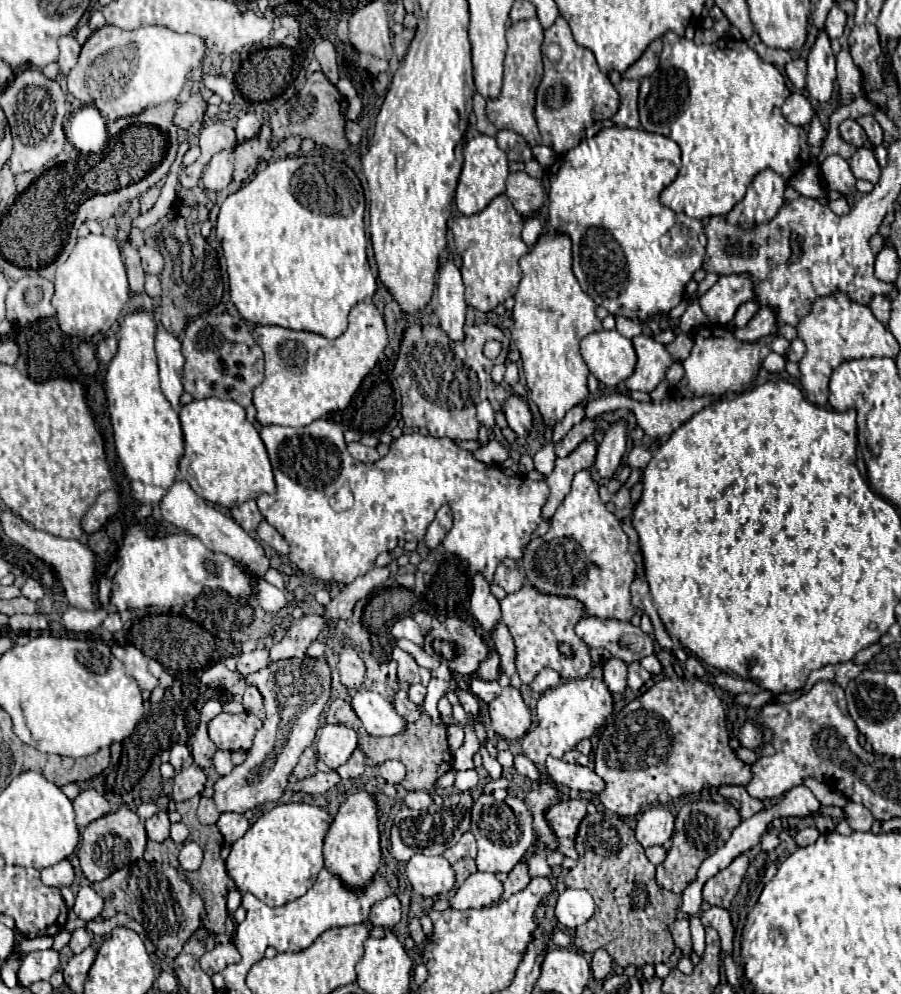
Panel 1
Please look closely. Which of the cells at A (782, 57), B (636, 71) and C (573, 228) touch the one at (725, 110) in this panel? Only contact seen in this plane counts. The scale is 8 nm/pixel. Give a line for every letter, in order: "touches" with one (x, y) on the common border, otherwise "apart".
A: touches (761, 58)
B: touches (658, 62)
C: touches (677, 146)

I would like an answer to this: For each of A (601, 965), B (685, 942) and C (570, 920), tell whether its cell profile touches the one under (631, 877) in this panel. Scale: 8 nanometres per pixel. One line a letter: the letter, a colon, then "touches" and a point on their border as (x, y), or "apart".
A: touches (606, 951)
B: touches (670, 932)
C: touches (593, 902)

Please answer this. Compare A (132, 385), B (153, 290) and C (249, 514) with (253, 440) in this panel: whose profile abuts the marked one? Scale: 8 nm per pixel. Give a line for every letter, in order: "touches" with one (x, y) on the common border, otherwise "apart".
A: touches (183, 444)
B: apart
C: touches (242, 502)

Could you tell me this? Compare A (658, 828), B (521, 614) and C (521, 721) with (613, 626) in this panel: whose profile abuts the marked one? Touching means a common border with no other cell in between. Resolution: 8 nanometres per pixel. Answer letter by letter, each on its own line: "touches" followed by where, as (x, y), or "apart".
A: apart
B: touches (578, 636)
C: apart

